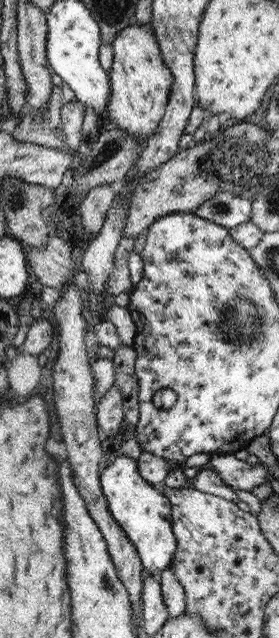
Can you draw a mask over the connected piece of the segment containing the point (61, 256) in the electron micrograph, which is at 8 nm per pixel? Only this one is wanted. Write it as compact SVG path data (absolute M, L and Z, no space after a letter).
M54 234L49 236L43 247L23 246L27 270L42 286L61 289L67 279L79 271L72 246Z

